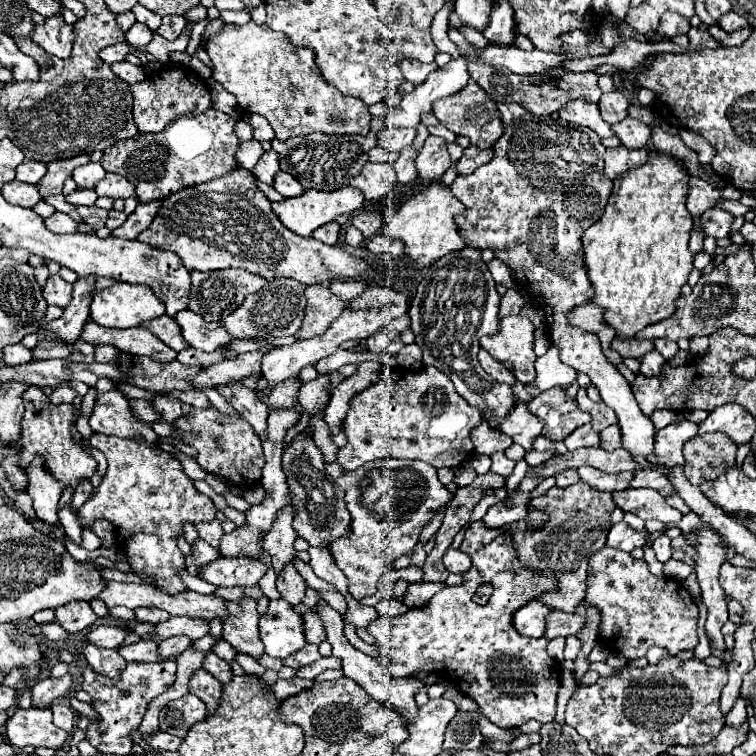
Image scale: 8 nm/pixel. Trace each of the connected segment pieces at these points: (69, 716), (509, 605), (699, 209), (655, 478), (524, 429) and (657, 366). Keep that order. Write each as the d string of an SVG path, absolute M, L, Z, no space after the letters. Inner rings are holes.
M60 703L50 705L50 709L52 709L52 715L54 715L54 725L72 733L72 729L74 729L74 710L70 709L68 705L60 705Z
M502 531L492 543L482 547L462 577L462 585L438 591L428 605L410 609L394 619L378 617L366 627L376 637L382 659L390 659L388 671L394 677L428 671L444 681L452 681L478 703L488 721L502 729L514 729L532 719L540 723L554 721L560 665L546 653L546 637L532 639L520 635L512 619L516 609L528 601L558 591L556 579L520 563L510 531ZM484 583L490 583L494 593L488 605L476 605L472 595Z
M690 177L690 195L688 195L688 211L694 217L700 217L704 211L720 205L722 201L732 201L740 199L742 191L736 191L736 187L726 187L726 189L716 189L708 181L702 181L698 177Z
M638 469L636 477L630 481L630 487L652 487L652 489L660 491L660 495L664 495L664 497L670 497L676 493L668 475L660 469Z
M518 403L514 407L512 415L508 415L508 419L504 419L504 423L500 425L500 431L506 433L508 437L512 437L514 443L520 443L526 451L532 451L534 439L540 435L542 425L544 423L540 419L536 419L524 403Z
M650 351L646 353L642 359L640 359L640 373L652 377L652 375L658 375L662 371L662 365L664 365L664 357L658 353L658 351Z

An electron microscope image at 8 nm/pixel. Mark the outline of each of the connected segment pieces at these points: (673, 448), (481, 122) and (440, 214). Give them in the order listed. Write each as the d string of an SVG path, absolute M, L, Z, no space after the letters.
M676 421L668 427L656 431L656 443L652 455L648 455L648 461L656 467L672 469L674 465L682 465L682 447L688 439L692 439L698 433L698 425L690 421Z
M472 79L466 83L466 87L462 87L462 91L458 91L454 95L448 95L448 97L442 97L440 101L436 101L434 107L432 107L432 111L434 111L434 115L438 117L438 121L442 125L446 125L456 135L468 137L470 143L476 145L478 149L490 149L490 147L494 147L494 143L504 133L504 125L502 125L500 111L496 107L496 103Z
M434 183L426 187L422 193L408 199L390 221L384 223L380 229L382 235L400 239L404 243L404 255L414 261L418 269L426 269L438 259L442 259L448 253L462 251L466 245L458 235L458 227L454 223L454 215L462 213L464 205L458 199L452 199L452 193L448 187L442 187L440 183Z

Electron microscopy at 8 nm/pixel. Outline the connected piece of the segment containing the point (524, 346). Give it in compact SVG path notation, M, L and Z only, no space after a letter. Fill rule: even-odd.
M508 315L502 319L498 333L480 339L480 347L486 349L498 361L510 361L514 375L520 383L534 381L534 325L528 317Z

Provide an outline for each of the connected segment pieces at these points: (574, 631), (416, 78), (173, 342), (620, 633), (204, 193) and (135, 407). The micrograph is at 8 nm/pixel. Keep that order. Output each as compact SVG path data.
M552 611L548 615L548 631L546 631L546 637L548 639L556 639L556 637L578 635L578 631L584 627L584 623L586 621L584 621L582 615Z
M404 59L404 61L400 63L400 69L402 69L406 81L410 81L410 83L414 83L414 85L420 85L420 83L424 83L424 79L426 79L432 71L438 69L438 65L436 65L434 61L432 61L432 63L420 63L420 61L416 61L416 59Z
M162 315L160 319L152 319L152 323L144 323L146 327L150 327L150 331L162 339L168 347L172 347L174 351L182 351L182 349L188 349L188 341L182 337L180 333L180 325L176 323L176 319L168 317L168 315Z
M602 547L590 557L586 601L590 601L602 611L600 631L604 645L612 651L618 649L620 655L624 655L626 659L644 657L652 645L664 647L670 655L678 655L680 651L692 651L698 645L698 605L695 600L688 595L688 591L682 589L682 585L676 583L676 579L652 575L648 571L646 561L632 559L630 553L616 551L612 547Z
M236 167L228 175L222 175L204 185L182 189L170 195L168 199L164 199L152 225L138 235L138 241L158 249L174 251L182 259L188 271L194 271L194 269L216 271L216 269L234 267L234 269L246 269L250 273L256 273L268 281L276 277L292 277L304 285L324 283L332 279L360 279L360 277L368 277L370 271L372 271L372 277L376 277L374 267L370 267L364 259L346 253L342 247L338 245L330 247L316 241L314 237L300 237L300 235L294 235L290 229L286 229L280 223L278 215L272 211L272 205L266 199L266 195L258 189L252 171L244 167Z
M132 399L132 411L136 411L136 415L140 415L140 419L144 419L148 423L162 421L162 415L146 399Z

